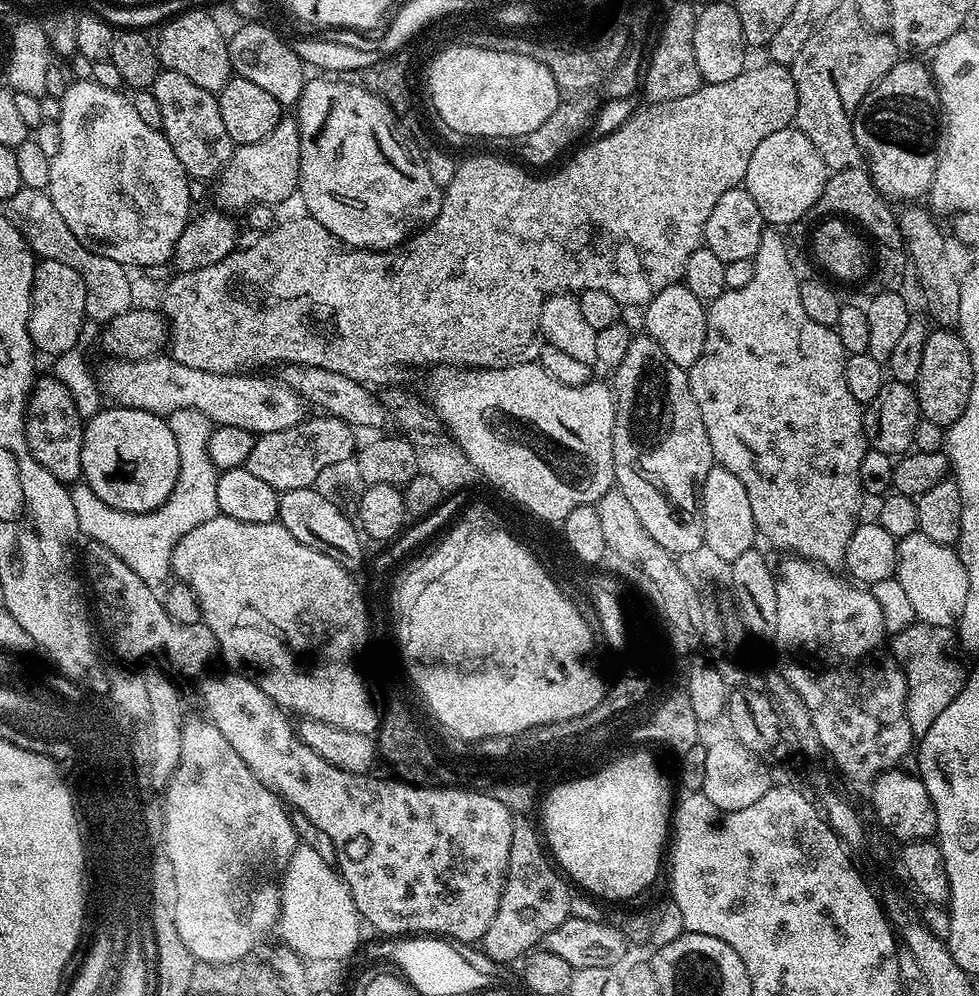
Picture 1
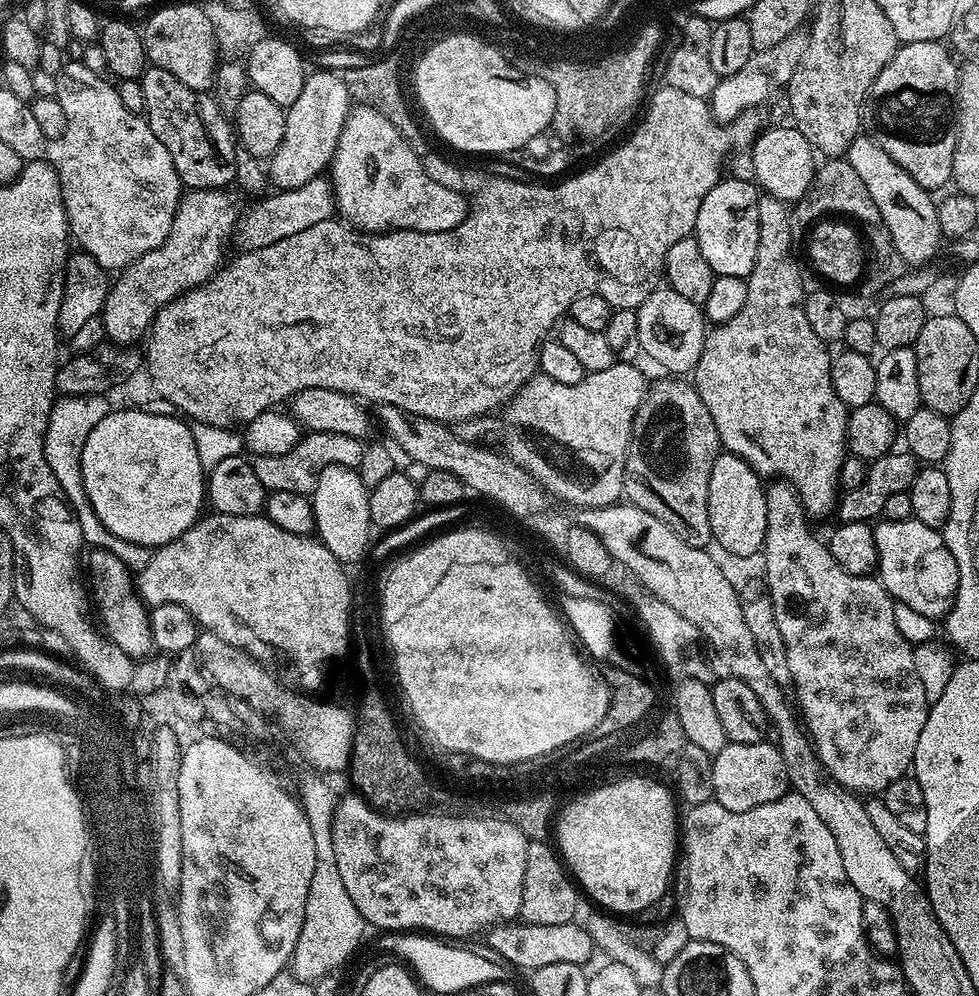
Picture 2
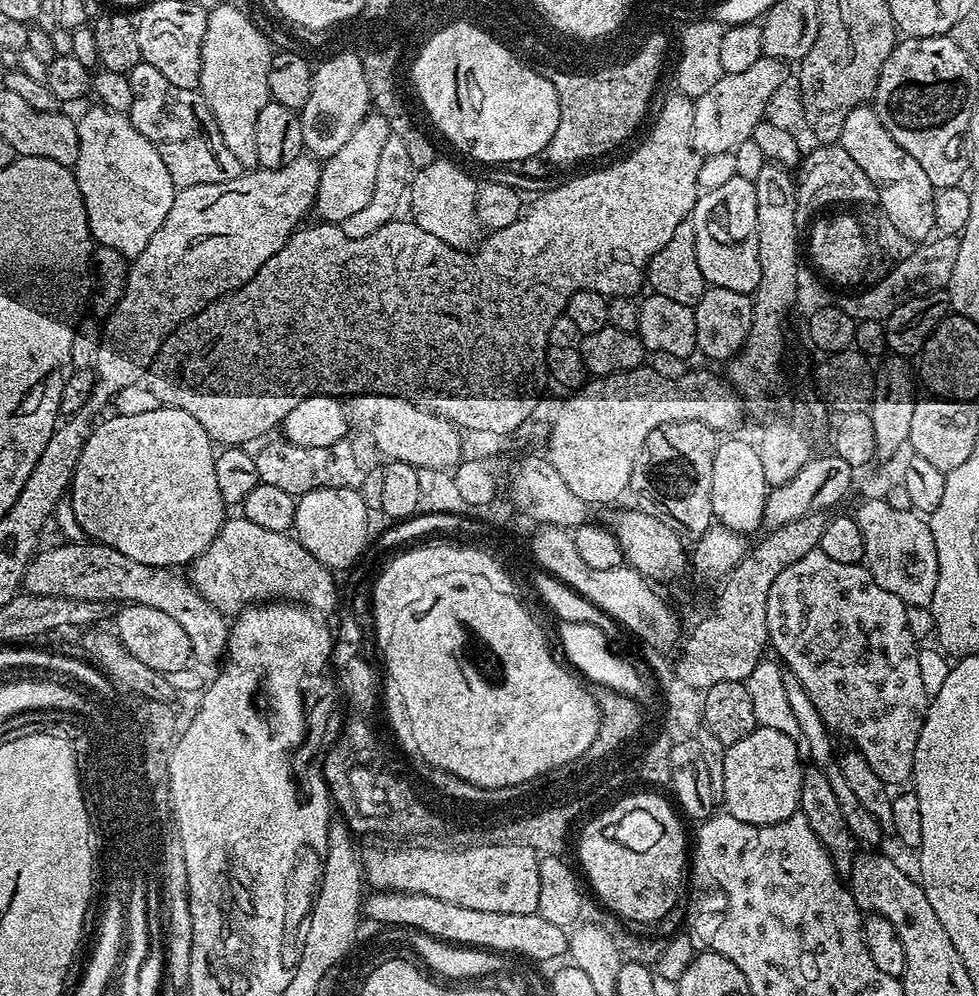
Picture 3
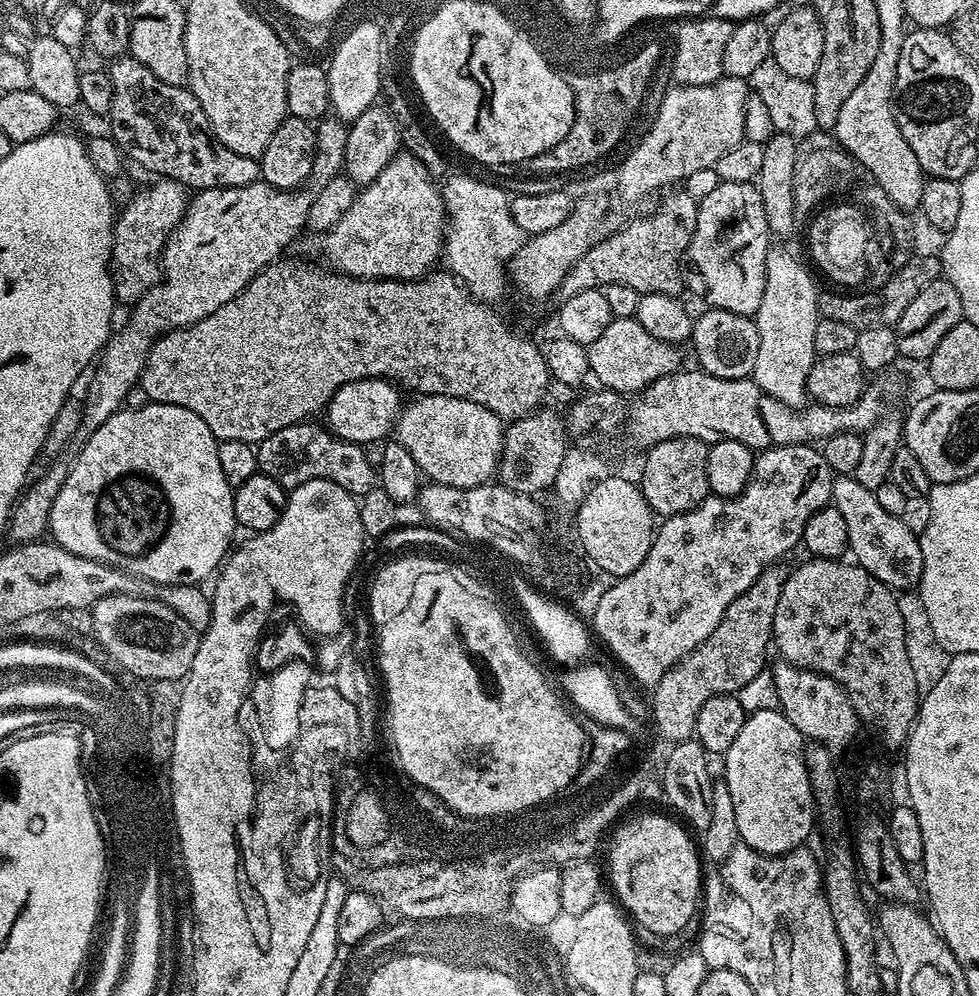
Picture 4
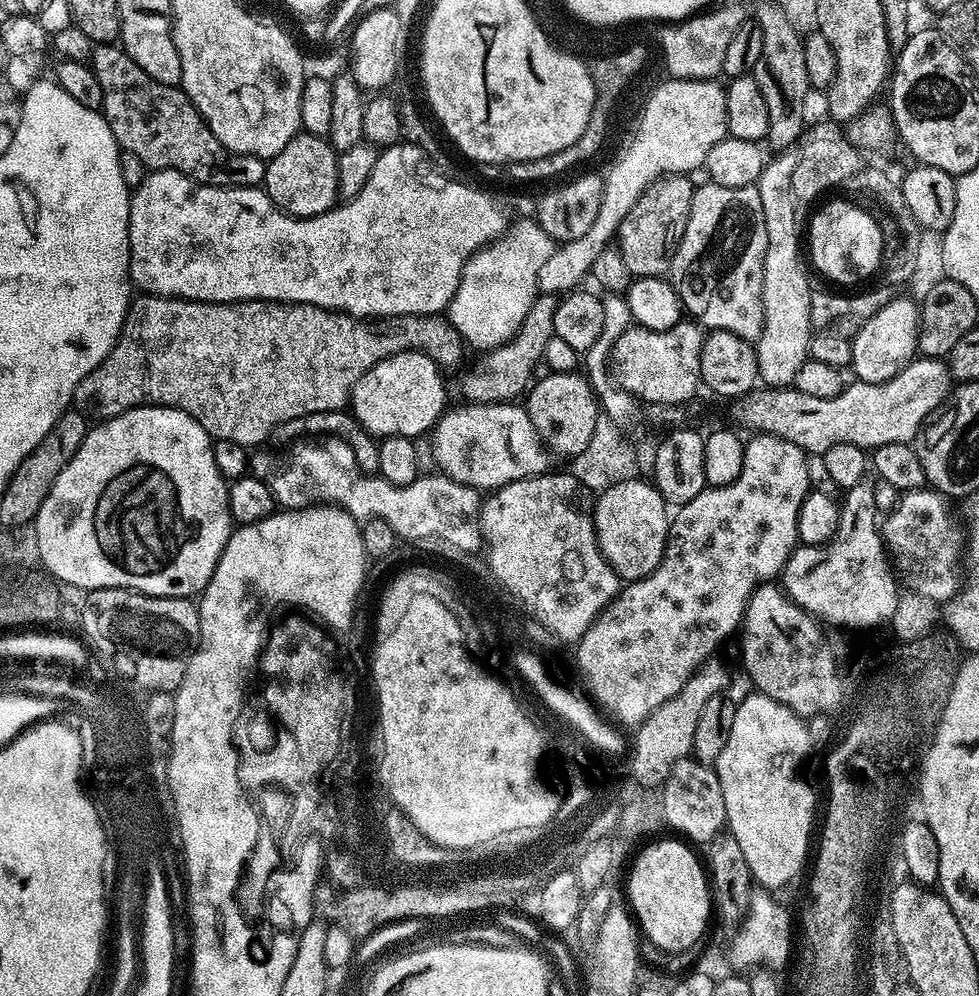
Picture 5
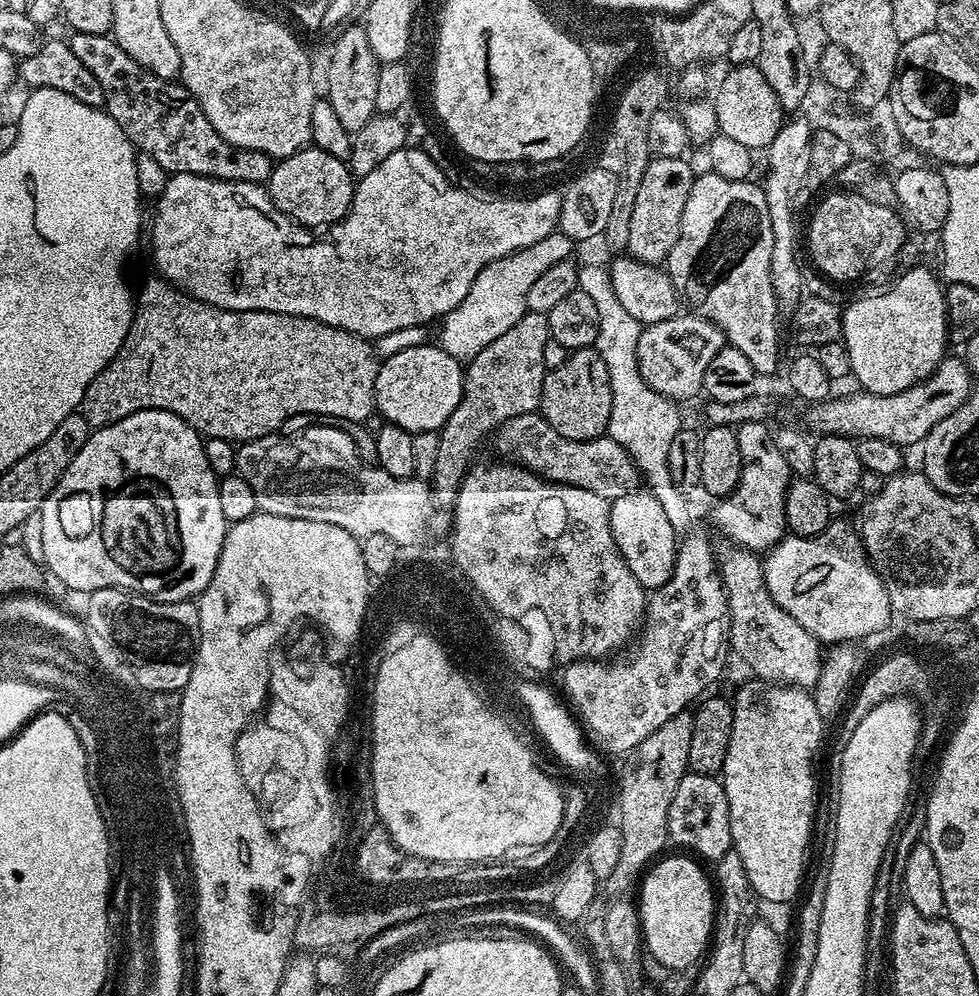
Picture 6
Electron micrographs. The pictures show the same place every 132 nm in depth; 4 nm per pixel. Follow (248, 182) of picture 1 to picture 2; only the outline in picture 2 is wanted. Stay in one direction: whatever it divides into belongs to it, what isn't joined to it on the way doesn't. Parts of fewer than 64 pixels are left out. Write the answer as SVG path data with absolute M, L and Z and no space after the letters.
M316 70L313 76L312 73L305 75L298 102L294 102L286 110L288 117L286 134L282 134L282 146L278 146L278 150L270 158L271 183L276 183L275 187L280 190L297 188L321 175L331 165L338 138L353 107L354 101L340 74L332 70Z

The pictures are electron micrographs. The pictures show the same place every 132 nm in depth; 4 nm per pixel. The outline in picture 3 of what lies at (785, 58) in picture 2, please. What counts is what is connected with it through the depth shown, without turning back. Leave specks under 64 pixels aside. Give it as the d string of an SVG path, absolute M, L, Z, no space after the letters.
M761 56L754 66L742 70L742 74L724 75L714 82L706 94L694 100L694 130L692 131L692 147L705 157L731 152L740 143L746 142L754 134L754 126L765 119L765 112L771 96L785 81L789 79L785 61L775 60L769 56Z

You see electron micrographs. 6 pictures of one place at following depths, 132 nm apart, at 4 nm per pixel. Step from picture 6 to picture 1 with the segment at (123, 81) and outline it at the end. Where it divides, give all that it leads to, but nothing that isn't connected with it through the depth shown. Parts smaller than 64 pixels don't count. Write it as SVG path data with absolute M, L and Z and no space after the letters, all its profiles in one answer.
M167 70L160 71L158 78L154 78L150 90L162 110L164 136L173 147L175 157L185 168L185 174L196 182L219 177L232 157L234 145L230 134L226 134L222 110L218 110L217 93L202 90L202 86L190 82L190 78Z

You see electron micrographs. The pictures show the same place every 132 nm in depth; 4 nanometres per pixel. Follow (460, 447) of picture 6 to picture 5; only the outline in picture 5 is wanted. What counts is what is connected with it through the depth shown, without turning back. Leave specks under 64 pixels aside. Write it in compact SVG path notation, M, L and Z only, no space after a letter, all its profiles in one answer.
M552 294L537 295L536 301L530 306L522 326L515 336L506 344L499 344L497 348L491 349L488 356L476 370L464 380L465 401L474 404L499 404L501 402L512 402L523 397L533 383L532 371L544 359L546 342L556 335L554 330L554 310L558 303L557 297Z

